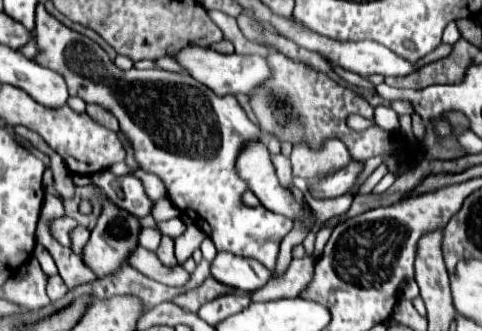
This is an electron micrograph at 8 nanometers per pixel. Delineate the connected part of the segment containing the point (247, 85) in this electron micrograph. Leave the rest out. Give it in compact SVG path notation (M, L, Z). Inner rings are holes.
M187 46L187 50L181 50L175 60L187 68L189 76L199 80L201 84L209 86L215 94L251 94L253 90L265 86L265 82L273 76L273 68L267 62L267 56L261 54L221 54L211 48L199 48L199 46Z

